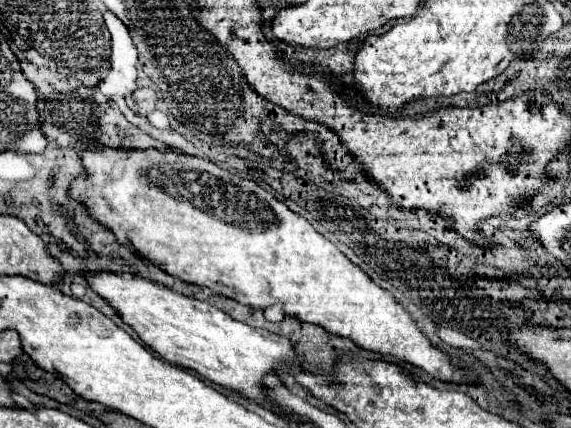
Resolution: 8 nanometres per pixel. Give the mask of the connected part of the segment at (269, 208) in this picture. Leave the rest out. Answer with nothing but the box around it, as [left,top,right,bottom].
[69,147,473,383]

